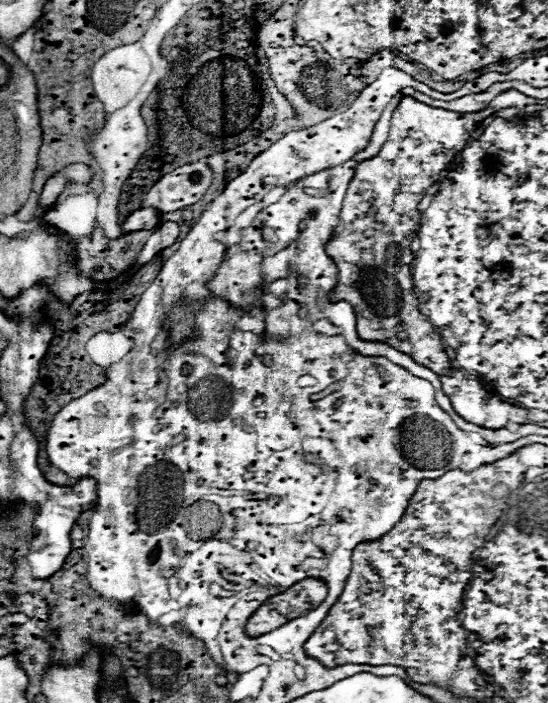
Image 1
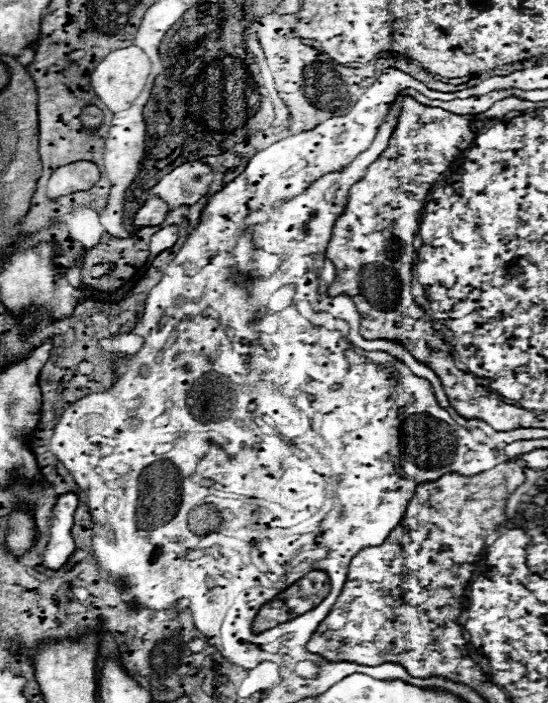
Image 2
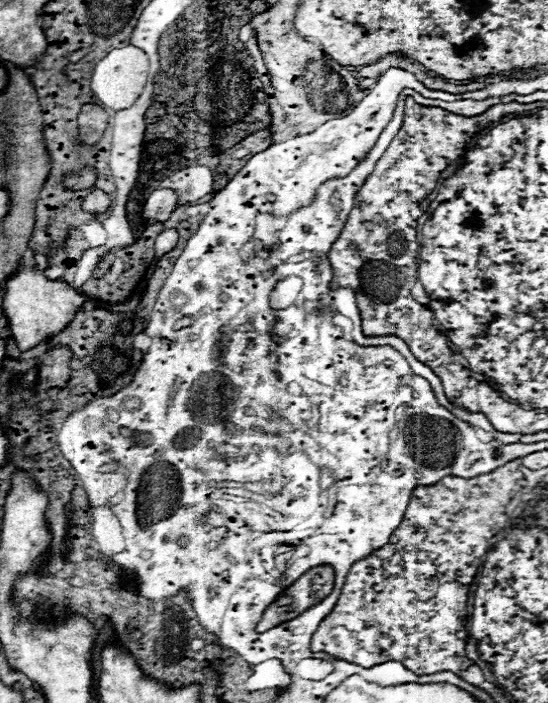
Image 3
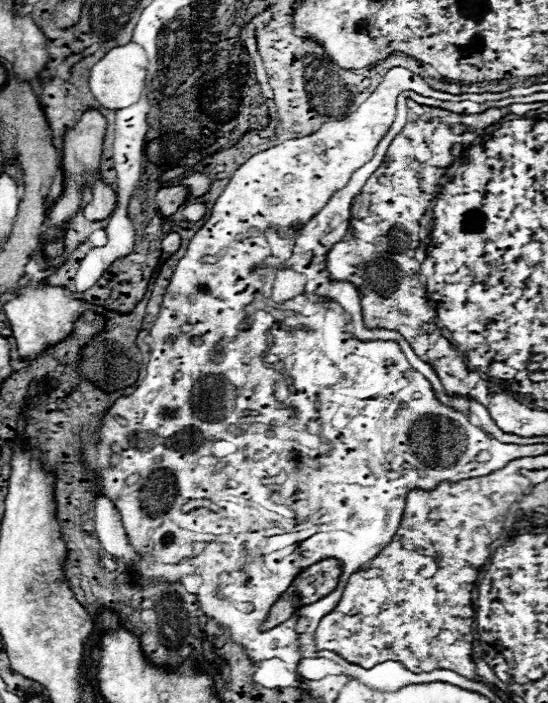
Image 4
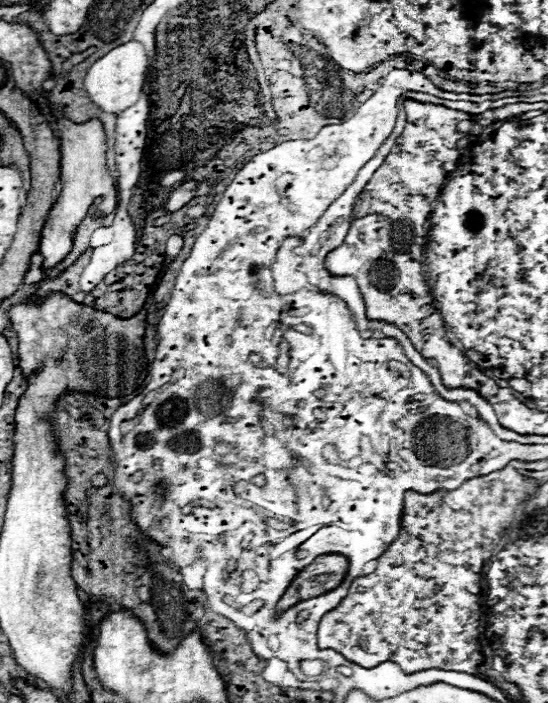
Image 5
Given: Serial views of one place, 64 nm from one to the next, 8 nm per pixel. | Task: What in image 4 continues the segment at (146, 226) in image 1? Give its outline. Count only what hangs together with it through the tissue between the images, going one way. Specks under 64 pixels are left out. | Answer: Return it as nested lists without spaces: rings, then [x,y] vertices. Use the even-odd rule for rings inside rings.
[[[186,186],[162,188],[156,194],[156,204],[158,204],[160,214],[162,216],[172,216],[188,200],[188,194],[190,194],[190,188],[186,188]]]

